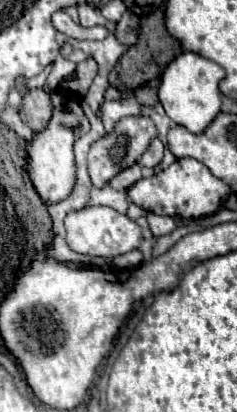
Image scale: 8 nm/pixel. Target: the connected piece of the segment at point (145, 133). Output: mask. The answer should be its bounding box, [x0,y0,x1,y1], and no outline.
[88,116,156,188]

